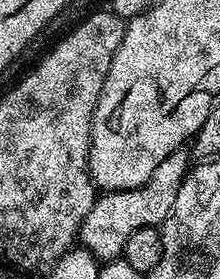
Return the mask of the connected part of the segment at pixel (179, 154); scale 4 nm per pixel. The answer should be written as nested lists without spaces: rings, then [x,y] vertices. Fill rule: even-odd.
[[[179,147],[167,158],[163,158],[155,174],[151,174],[151,178],[143,186],[98,195],[87,218],[83,218],[81,223],[80,247],[88,248],[97,261],[108,262],[121,256],[123,246],[127,246],[127,238],[131,238],[135,230],[164,224],[171,214],[171,206],[175,206],[179,186],[185,181],[185,174],[191,167],[191,161],[185,151],[184,147]]]

